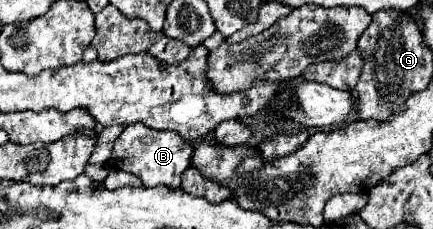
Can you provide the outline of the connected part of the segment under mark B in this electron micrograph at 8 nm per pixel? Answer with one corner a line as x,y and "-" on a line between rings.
132,124
132,126
124,128
120,138
116,138
116,144
112,150
112,160
116,162
116,166
120,170
140,176
144,186
166,184
170,188
178,188
182,172
190,166
192,150
194,150
192,144
186,142
178,132
160,132
160,130
152,130
144,124

